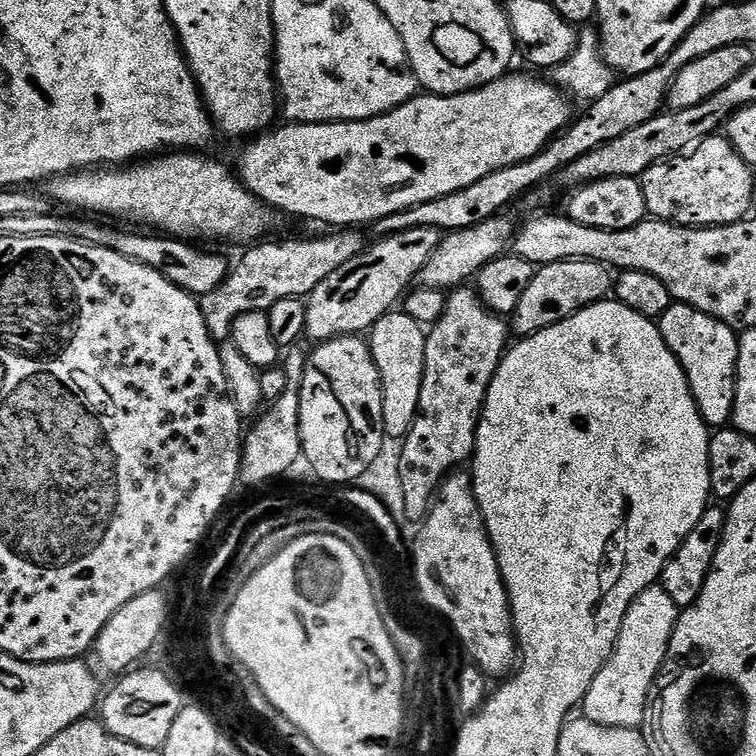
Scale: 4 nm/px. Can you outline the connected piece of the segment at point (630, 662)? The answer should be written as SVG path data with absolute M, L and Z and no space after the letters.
M659 586L642 590L642 594L630 602L630 610L626 610L626 618L622 618L622 630L618 630L612 656L604 668L598 670L594 682L590 682L590 690L586 690L582 701L583 719L610 728L641 727L640 723L648 712L648 695L651 692L653 695L680 613L681 609L677 608L670 594Z

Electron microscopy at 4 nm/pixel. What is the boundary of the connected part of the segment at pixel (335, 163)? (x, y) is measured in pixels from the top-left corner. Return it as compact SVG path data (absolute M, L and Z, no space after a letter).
M505 74L481 88L453 96L417 94L402 106L369 120L338 120L335 124L288 122L285 128L273 127L245 143L249 144L240 152L238 179L269 208L332 224L328 226L368 226L395 212L454 194L478 182L478 178L494 174L494 170L534 158L570 123L570 100L561 89L530 76L512 75Z

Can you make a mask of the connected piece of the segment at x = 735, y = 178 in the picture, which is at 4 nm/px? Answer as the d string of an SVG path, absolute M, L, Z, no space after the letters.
M720 134L709 136L687 154L671 162L655 164L644 172L642 183L648 216L665 220L668 224L678 224L682 228L715 228L721 224L737 224L751 213L748 211L752 208L752 176L753 169L732 149L727 138Z

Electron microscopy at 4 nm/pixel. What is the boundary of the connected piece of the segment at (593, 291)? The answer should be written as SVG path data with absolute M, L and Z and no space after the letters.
M563 260L536 268L530 286L526 286L518 306L510 317L510 328L517 337L532 336L605 299L613 291L614 276L605 265L593 260Z

